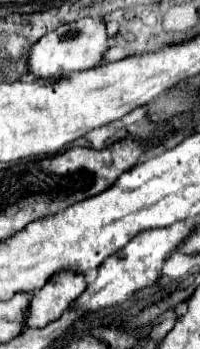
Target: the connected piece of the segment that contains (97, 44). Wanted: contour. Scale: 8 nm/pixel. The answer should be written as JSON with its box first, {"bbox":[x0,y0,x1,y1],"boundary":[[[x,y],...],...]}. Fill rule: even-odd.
{"bbox":[27,19,107,79],"boundary":[[[81,19],[75,23],[67,23],[57,27],[55,31],[41,37],[37,43],[31,45],[31,51],[27,55],[27,73],[35,75],[39,79],[59,79],[73,71],[85,71],[93,65],[99,65],[101,55],[107,51],[107,31],[105,23],[101,19]]]}

